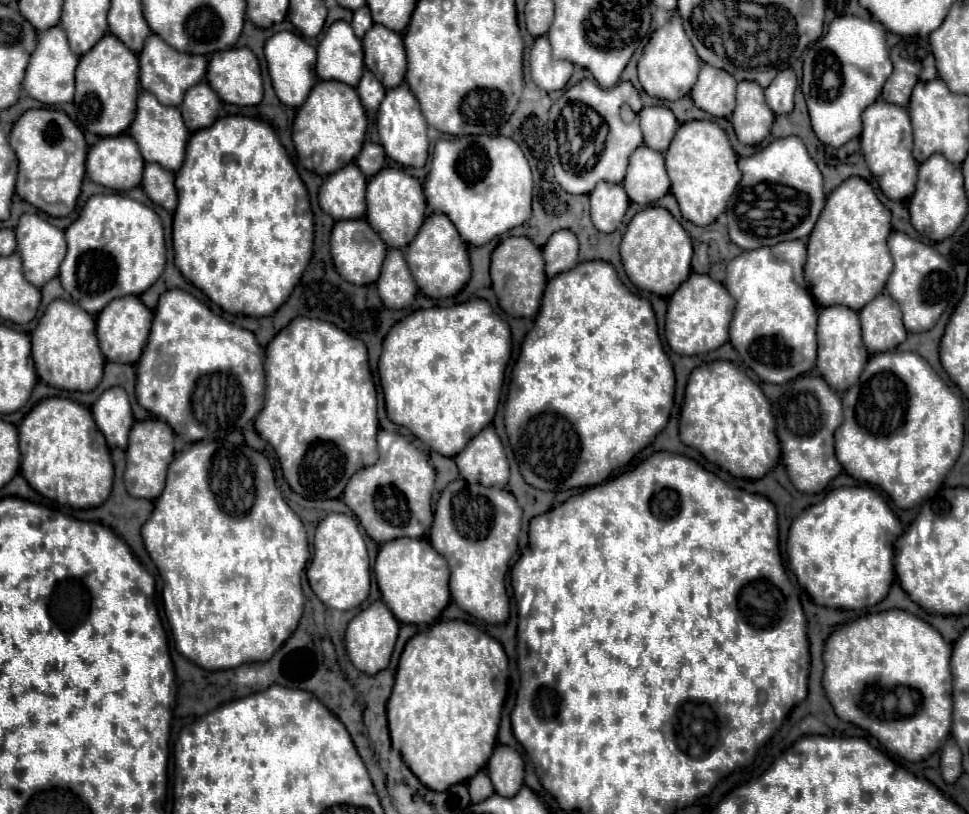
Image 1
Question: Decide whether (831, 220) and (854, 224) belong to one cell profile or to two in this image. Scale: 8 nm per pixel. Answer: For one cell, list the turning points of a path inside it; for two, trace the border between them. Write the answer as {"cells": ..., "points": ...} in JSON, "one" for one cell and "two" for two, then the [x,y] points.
{"cells":"one","points":[[843,218]]}

